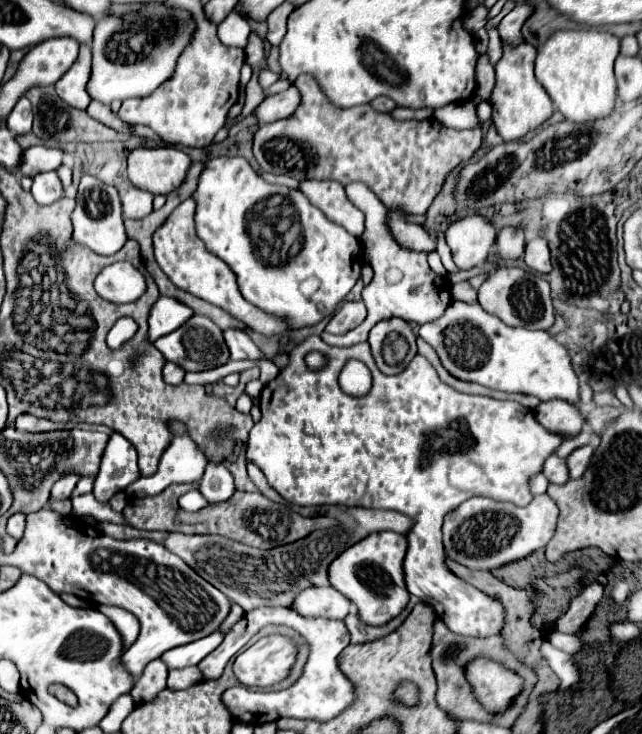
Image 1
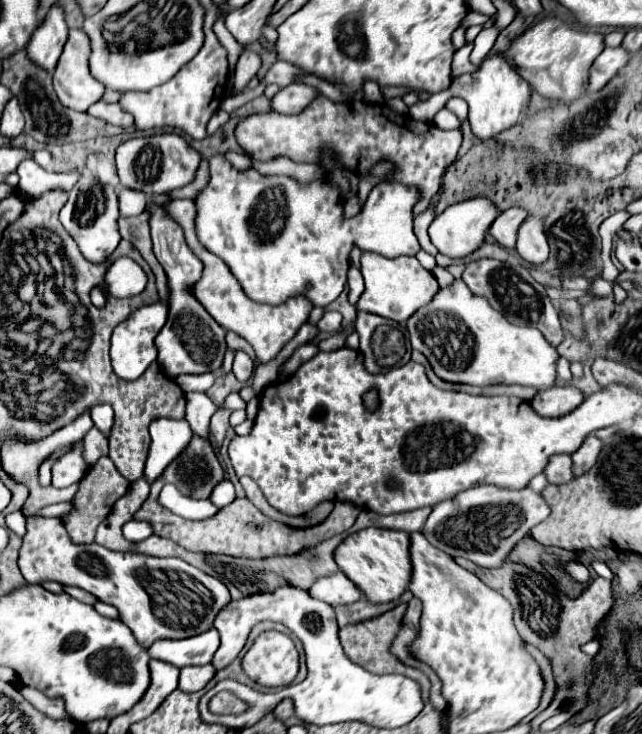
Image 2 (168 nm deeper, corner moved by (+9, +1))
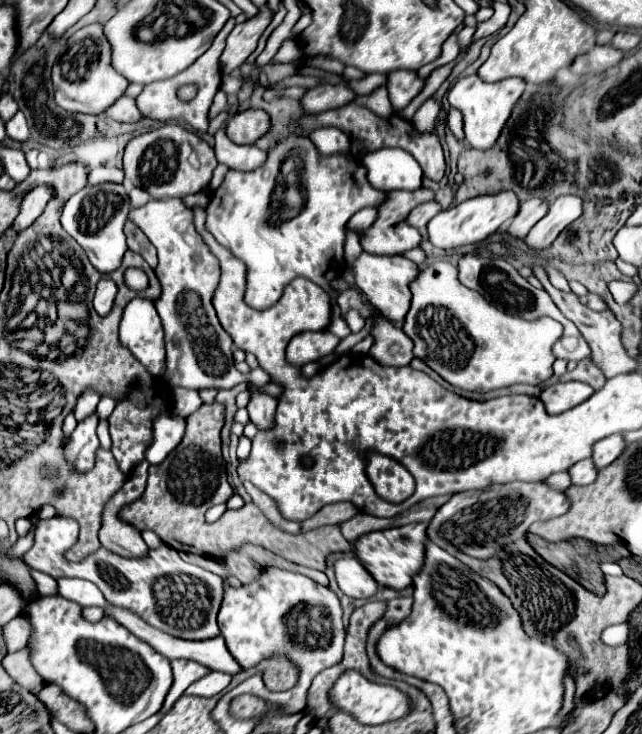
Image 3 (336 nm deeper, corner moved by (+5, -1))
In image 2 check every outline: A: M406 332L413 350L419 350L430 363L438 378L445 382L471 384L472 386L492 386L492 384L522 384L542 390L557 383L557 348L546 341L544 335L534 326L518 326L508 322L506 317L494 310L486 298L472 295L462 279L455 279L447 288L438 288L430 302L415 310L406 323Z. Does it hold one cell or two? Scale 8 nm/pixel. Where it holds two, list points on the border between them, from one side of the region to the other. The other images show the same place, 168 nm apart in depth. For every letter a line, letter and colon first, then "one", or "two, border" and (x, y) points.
A: one

